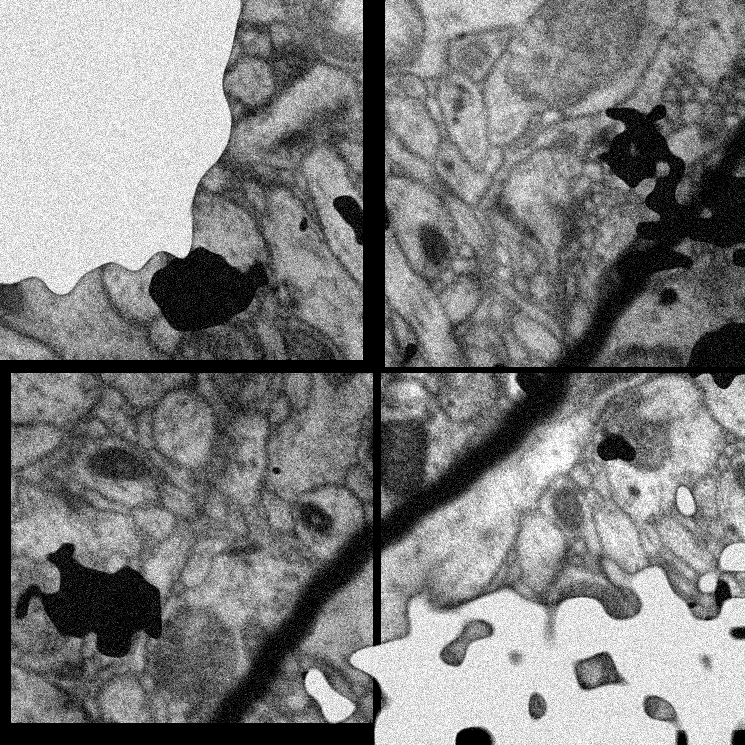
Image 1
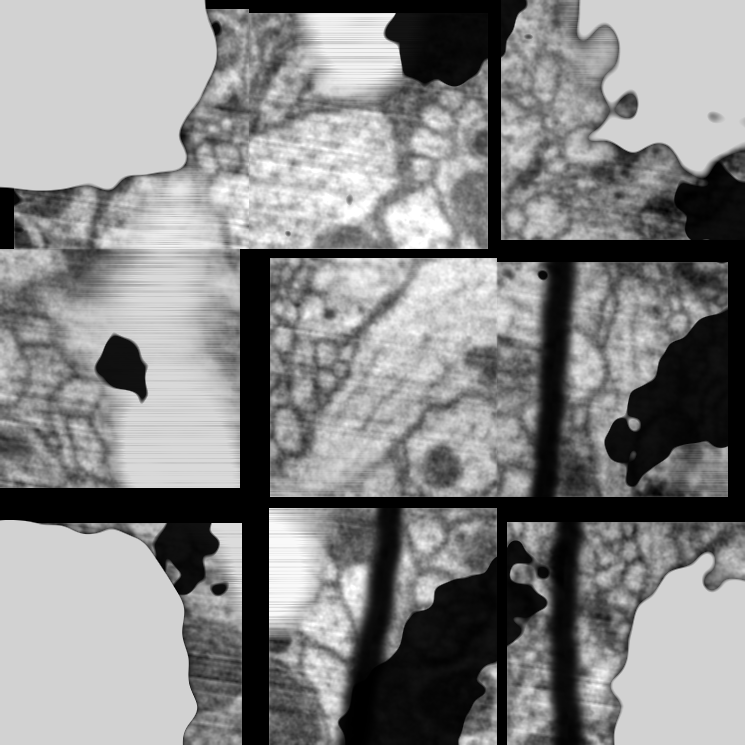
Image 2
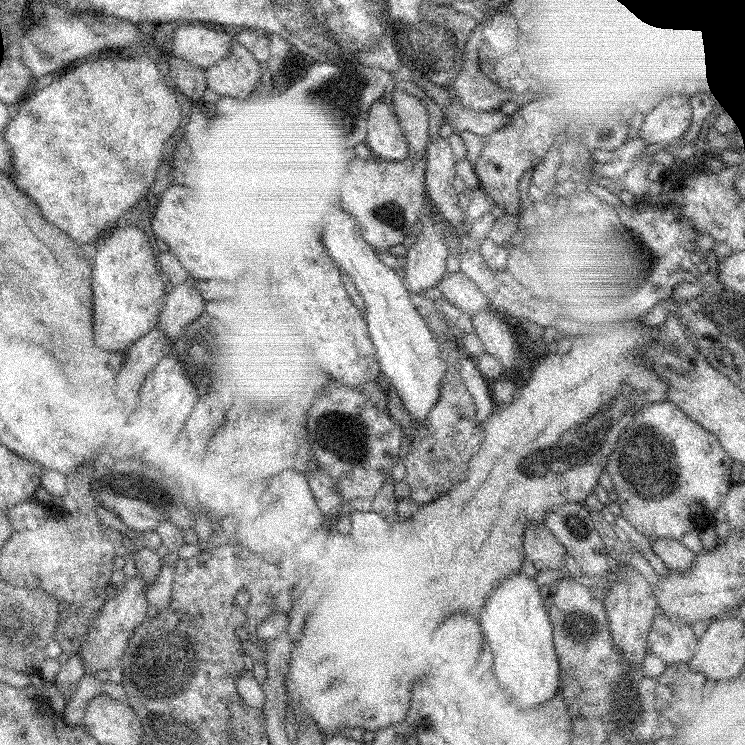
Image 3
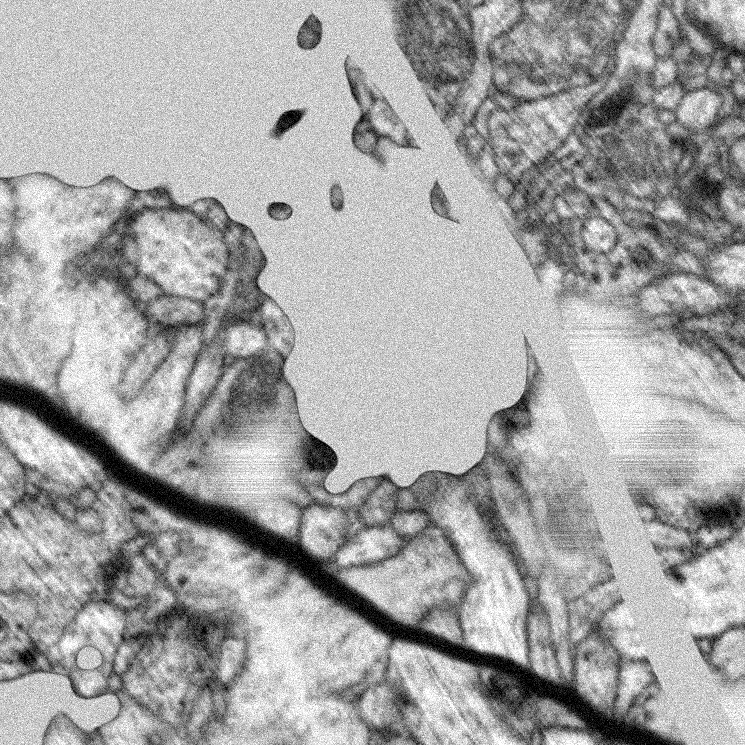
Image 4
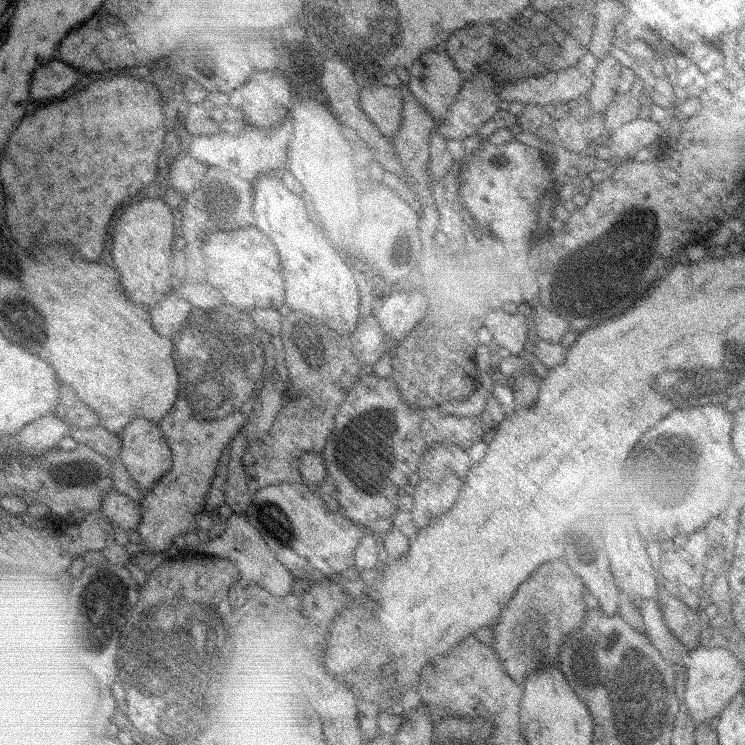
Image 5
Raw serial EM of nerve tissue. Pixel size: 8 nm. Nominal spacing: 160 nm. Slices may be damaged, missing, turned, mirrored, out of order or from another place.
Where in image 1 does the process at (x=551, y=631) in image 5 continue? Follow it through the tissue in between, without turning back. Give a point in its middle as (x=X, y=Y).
(x=542, y=549)

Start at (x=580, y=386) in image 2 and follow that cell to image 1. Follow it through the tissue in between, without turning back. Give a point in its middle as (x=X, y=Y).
(x=458, y=301)

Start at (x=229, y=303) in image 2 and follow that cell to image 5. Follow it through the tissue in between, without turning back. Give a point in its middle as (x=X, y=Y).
(x=244, y=266)

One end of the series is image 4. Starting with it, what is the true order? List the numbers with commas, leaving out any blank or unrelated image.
4, 3, 1, 5, 2

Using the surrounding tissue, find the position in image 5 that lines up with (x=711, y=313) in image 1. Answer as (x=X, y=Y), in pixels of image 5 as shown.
(x=716, y=333)

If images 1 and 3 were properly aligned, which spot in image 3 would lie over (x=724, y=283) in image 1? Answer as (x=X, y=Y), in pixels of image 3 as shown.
(x=720, y=296)

